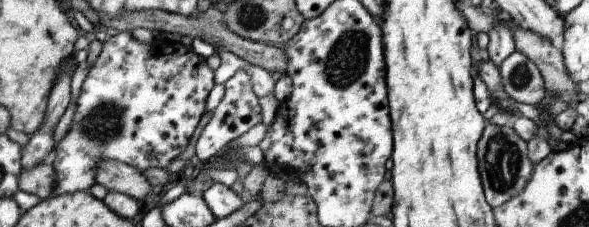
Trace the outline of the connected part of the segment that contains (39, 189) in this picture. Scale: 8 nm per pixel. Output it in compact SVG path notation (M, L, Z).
M52 161L37 164L29 169L22 166L18 175L18 190L33 194L43 200L51 196L55 182Z

